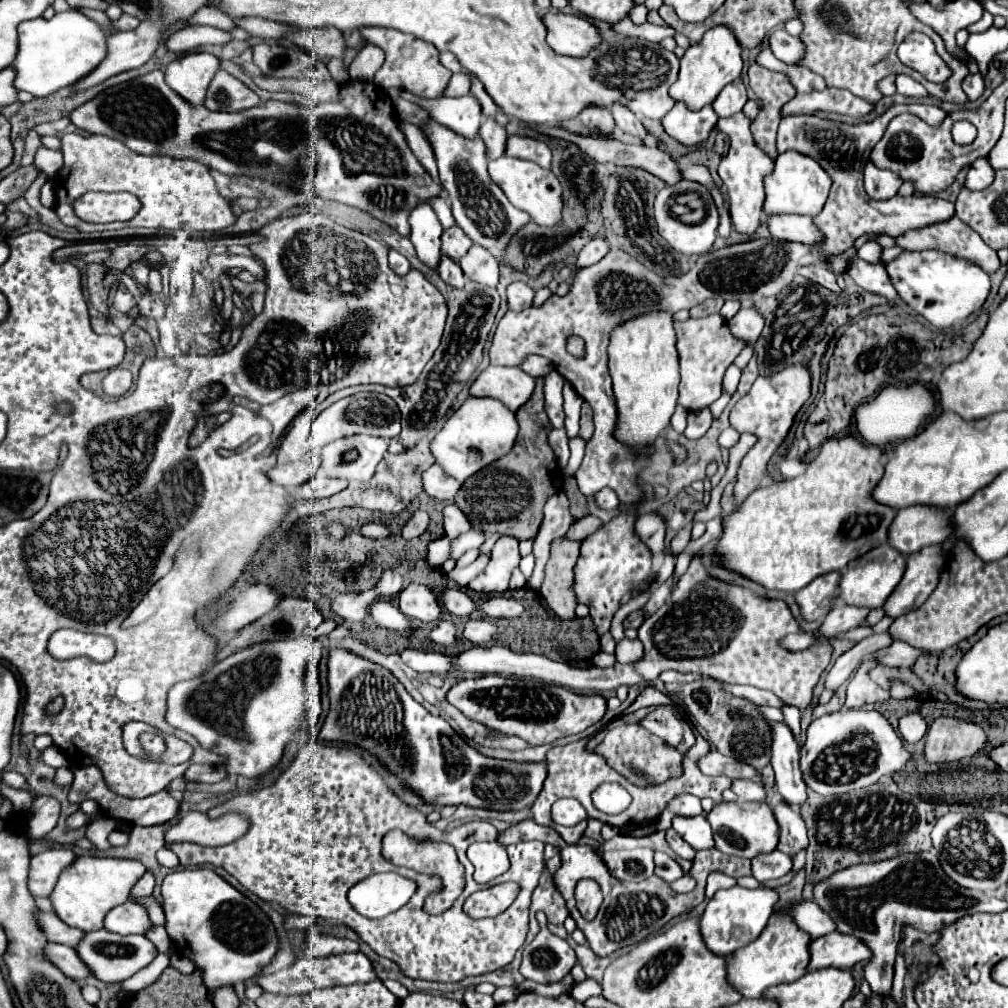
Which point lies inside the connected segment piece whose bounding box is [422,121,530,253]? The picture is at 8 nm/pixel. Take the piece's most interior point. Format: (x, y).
(481, 210)

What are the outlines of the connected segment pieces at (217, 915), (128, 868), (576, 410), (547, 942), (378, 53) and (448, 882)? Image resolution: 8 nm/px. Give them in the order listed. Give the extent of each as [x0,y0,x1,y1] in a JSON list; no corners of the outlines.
[[162,869,278,987],[50,857,146,931],[564,383,582,439],[520,925,576,985],[348,43,384,81],[382,831,464,915]]

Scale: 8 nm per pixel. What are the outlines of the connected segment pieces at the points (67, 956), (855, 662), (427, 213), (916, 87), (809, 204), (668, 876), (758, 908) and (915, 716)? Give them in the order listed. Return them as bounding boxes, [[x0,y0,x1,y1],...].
[[44,943,94,981],[824,631,896,691],[410,203,442,269],[896,75,928,97],[764,151,832,217],[654,852,684,883],[700,885,778,957],[898,711,926,743]]

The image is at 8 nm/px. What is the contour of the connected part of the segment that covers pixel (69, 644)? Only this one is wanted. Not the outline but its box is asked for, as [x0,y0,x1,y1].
[48,629,116,663]

